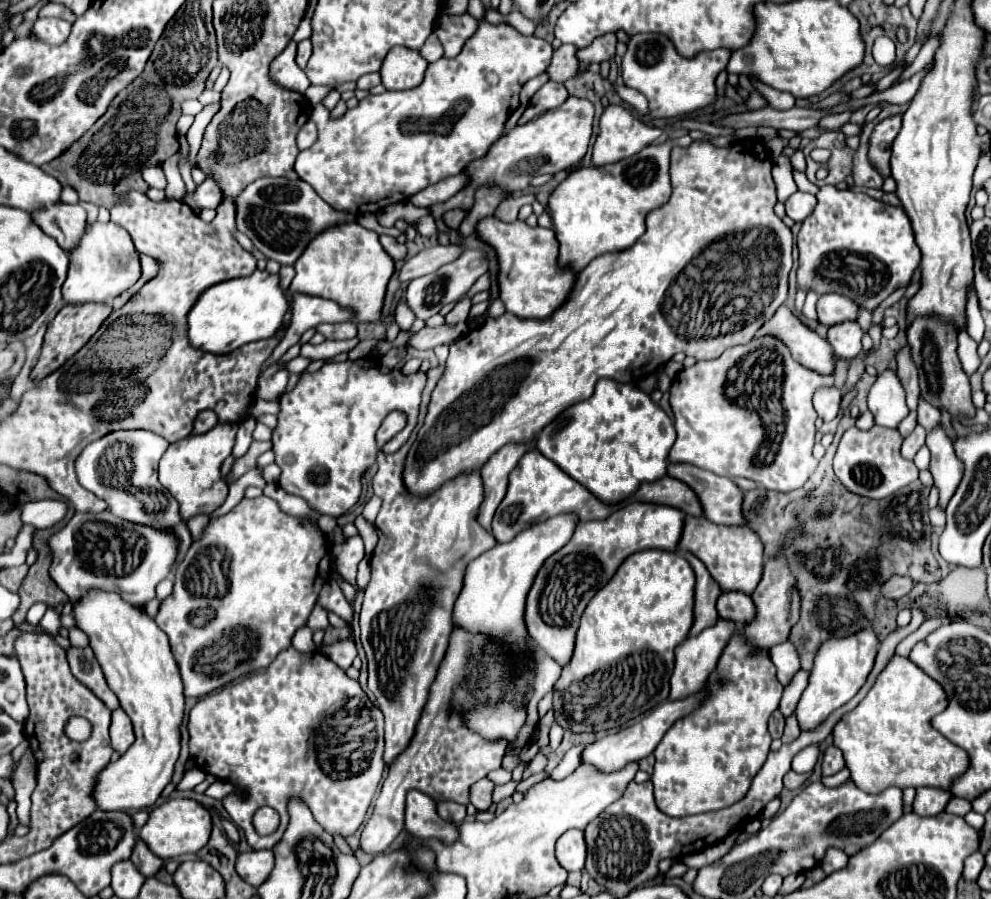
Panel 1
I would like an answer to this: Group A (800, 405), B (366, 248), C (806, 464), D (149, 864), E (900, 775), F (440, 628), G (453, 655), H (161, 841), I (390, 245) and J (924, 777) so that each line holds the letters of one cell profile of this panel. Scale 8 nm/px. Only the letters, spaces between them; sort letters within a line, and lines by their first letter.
A C
B
D
E J
F
G
H
I

